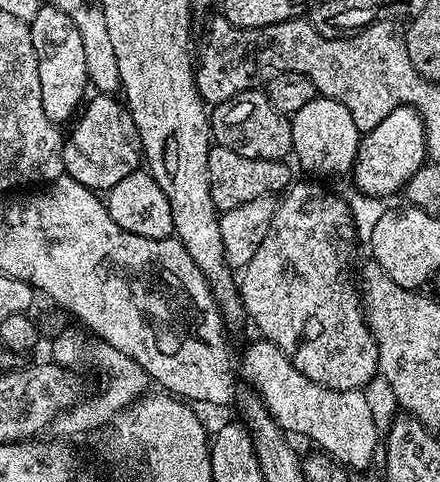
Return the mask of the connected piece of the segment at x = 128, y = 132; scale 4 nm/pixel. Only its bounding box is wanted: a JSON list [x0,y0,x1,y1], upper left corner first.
[63,94,142,194]

